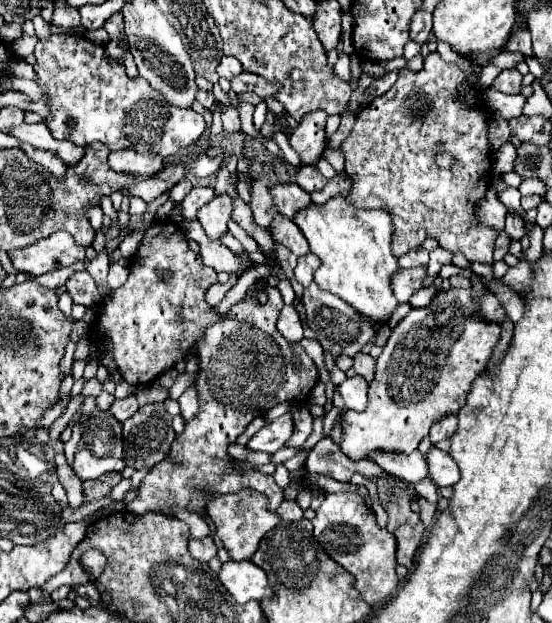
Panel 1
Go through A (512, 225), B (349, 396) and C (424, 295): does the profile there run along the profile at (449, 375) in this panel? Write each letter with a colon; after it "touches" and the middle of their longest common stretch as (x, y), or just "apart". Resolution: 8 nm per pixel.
A: apart
B: touches (366, 404)
C: touches (428, 302)

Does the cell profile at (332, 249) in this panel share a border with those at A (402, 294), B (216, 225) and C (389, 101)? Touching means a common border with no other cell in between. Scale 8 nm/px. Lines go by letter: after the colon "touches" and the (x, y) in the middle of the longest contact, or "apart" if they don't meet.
A: touches (392, 286)
B: apart
C: touches (377, 209)

